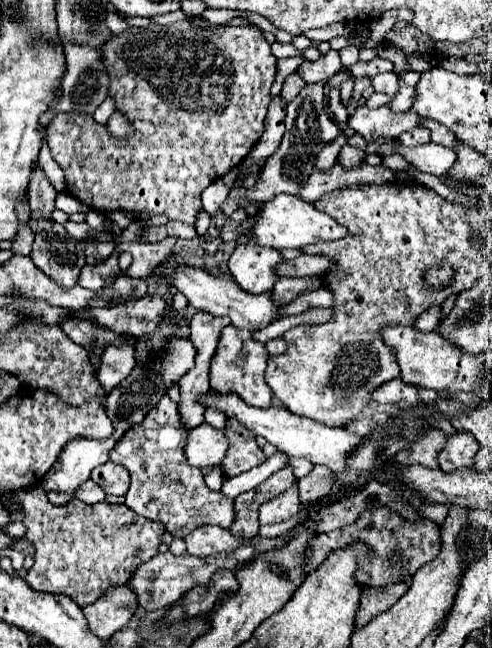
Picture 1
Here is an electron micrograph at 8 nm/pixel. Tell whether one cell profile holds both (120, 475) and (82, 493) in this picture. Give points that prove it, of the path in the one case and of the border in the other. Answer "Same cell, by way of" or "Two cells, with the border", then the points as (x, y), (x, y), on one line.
Two cells, with the border (91, 479), (94, 482), (96, 482), (96, 484), (99, 484), (107, 492), (108, 496)

